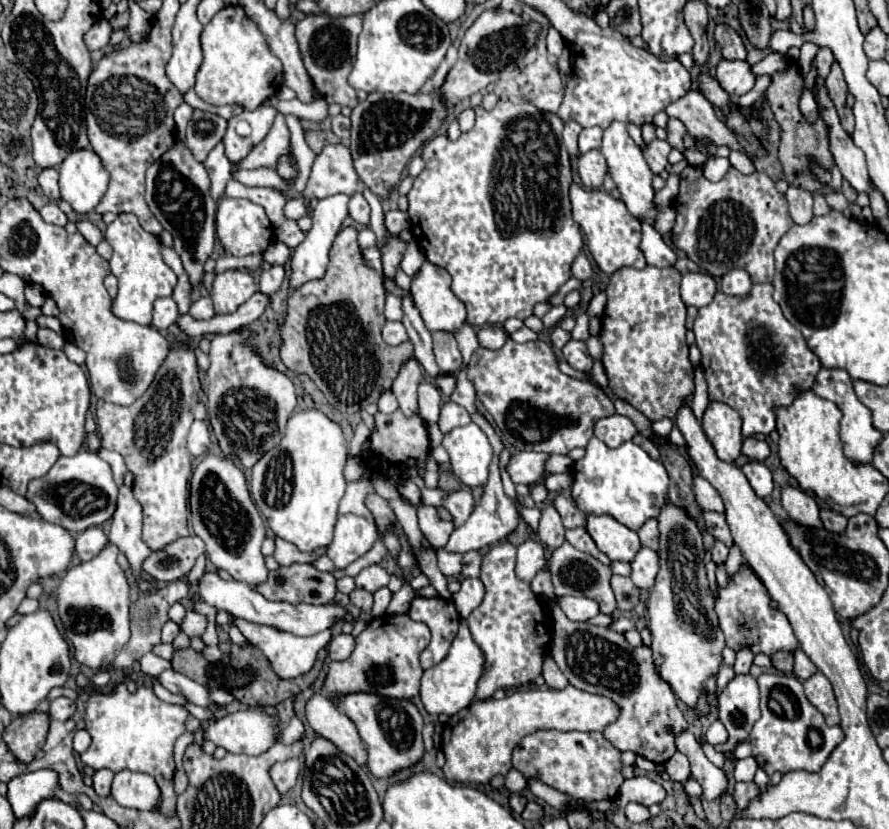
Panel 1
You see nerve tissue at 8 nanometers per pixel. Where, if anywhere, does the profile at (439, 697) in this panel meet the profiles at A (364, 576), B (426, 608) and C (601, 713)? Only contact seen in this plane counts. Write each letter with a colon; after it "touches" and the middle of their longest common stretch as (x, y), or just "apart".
A: apart
B: touches (448, 648)
C: touches (463, 709)

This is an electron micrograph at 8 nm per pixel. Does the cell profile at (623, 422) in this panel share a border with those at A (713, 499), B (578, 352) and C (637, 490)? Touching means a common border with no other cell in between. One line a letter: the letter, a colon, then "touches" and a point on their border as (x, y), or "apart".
A: apart
B: apart
C: touches (607, 445)

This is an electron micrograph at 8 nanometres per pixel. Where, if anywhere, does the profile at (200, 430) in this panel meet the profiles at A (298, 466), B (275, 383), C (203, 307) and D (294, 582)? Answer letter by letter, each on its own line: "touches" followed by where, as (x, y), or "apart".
A: apart
B: touches (209, 427)
C: apart
D: apart

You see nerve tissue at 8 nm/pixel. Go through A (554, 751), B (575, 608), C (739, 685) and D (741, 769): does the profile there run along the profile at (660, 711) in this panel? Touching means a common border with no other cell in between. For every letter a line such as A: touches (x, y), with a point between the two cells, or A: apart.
A: touches (610, 742)
B: touches (568, 617)
C: apart
D: apart

